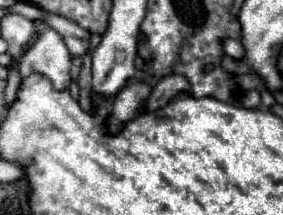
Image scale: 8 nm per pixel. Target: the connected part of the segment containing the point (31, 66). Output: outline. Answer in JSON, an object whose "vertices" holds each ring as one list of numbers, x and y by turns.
{"vertices":[[36,20,36,40,20,58,20,76,40,72,52,80,54,88,70,86,70,52,64,38,46,22]]}

